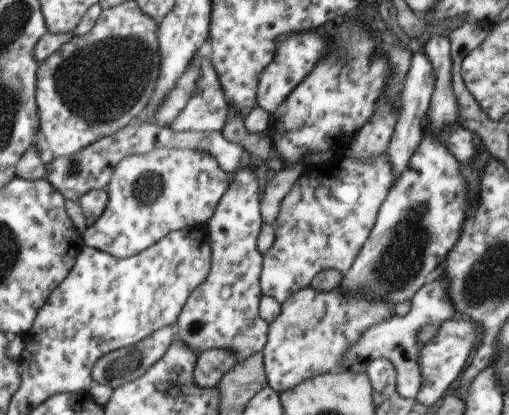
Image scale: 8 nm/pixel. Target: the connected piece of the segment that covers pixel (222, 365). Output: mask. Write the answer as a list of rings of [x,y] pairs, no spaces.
[[[210,348],[199,354],[195,368],[194,381],[200,387],[217,386],[221,377],[229,372],[238,361],[231,349]]]

